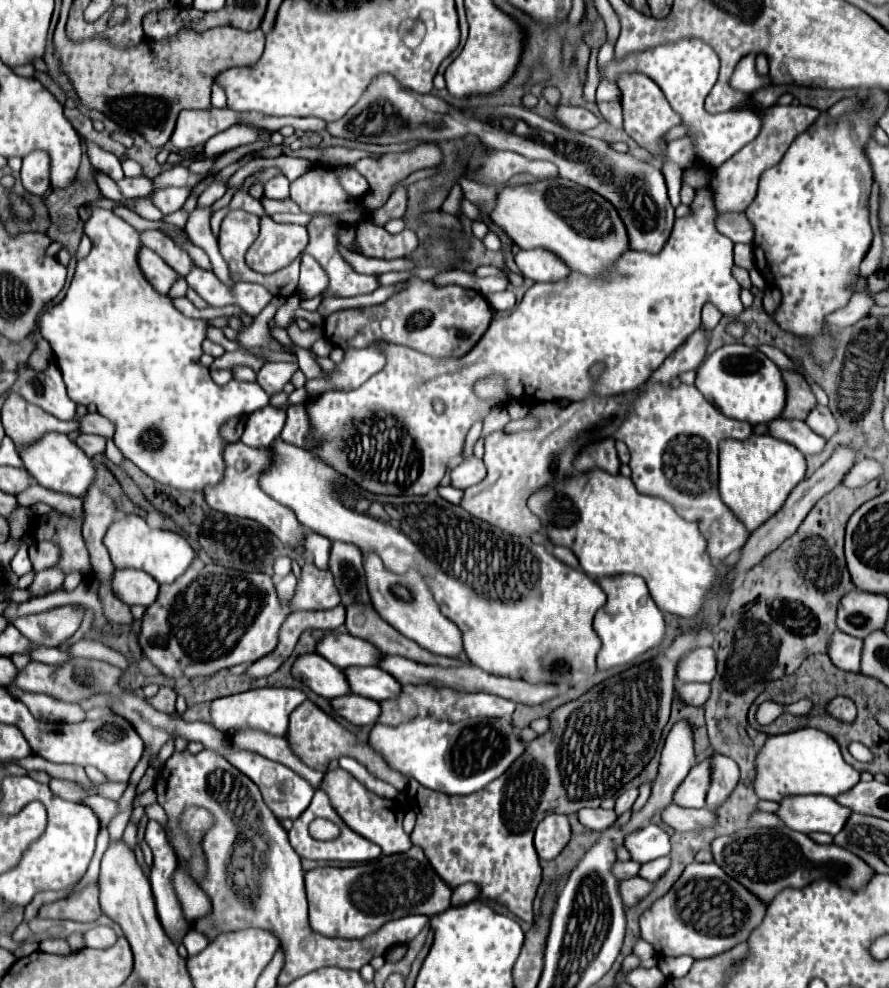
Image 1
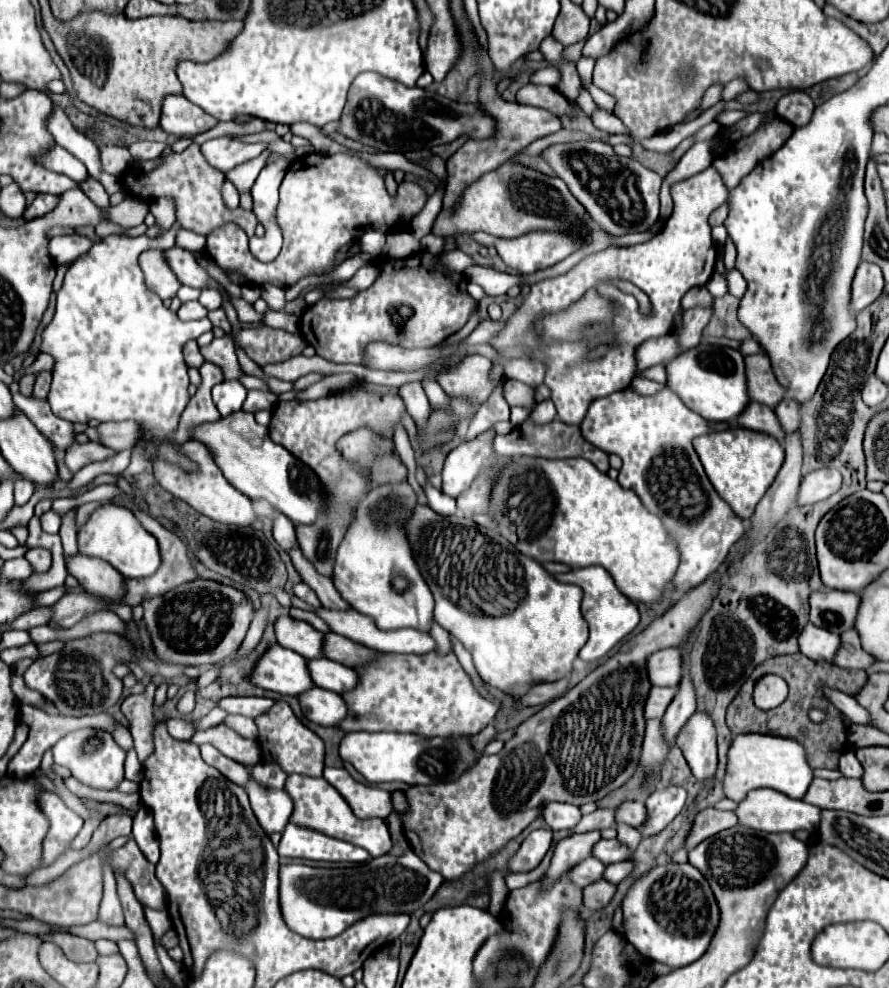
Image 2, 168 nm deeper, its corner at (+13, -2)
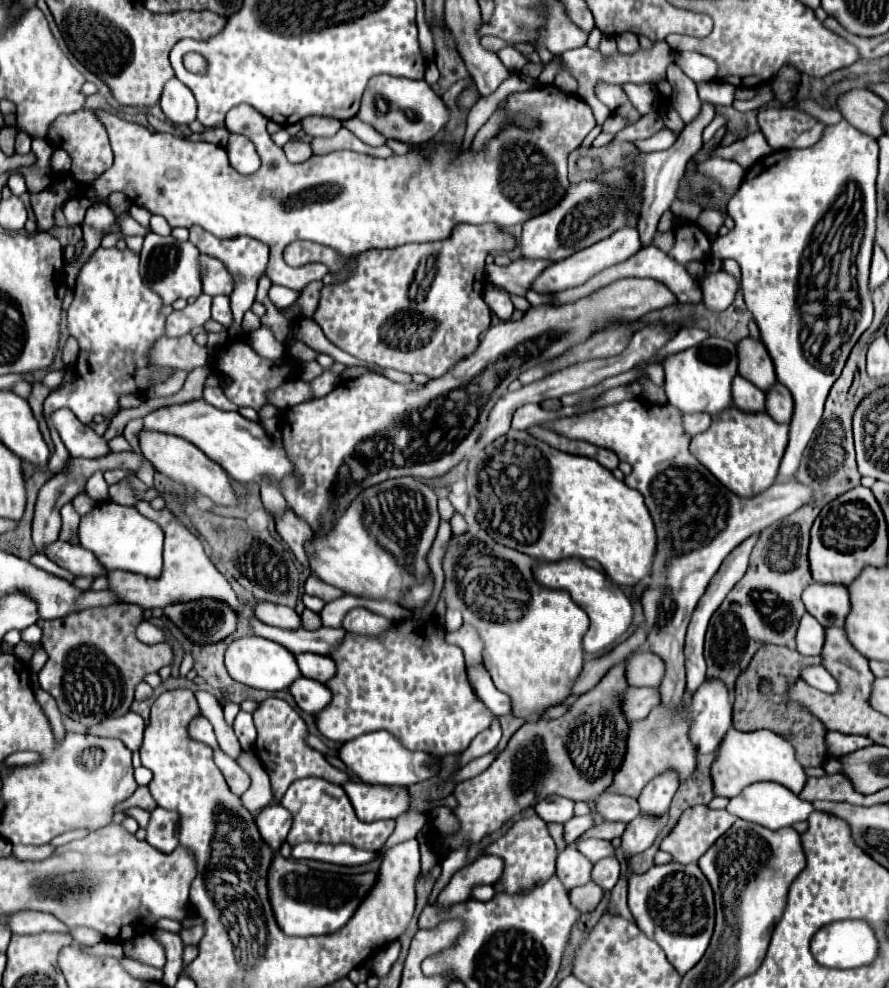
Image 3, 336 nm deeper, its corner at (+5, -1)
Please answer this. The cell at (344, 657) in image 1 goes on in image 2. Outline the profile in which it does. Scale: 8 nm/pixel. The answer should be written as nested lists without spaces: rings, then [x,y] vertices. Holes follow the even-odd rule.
[[[289,615],[275,621],[275,633],[281,647],[287,647],[305,659],[325,657],[325,633],[317,631],[305,621],[297,621]]]

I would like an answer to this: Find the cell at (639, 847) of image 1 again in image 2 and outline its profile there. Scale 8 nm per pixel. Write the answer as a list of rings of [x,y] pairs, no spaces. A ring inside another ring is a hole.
[[[601,839],[597,845],[595,845],[595,851],[593,851],[593,857],[601,859],[601,863],[619,863],[619,861],[625,861],[625,859],[633,859],[633,851],[621,843],[619,839]]]

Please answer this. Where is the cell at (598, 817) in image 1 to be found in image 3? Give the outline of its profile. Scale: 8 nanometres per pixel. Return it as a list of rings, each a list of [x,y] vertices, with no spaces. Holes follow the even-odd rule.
[[[551,796],[551,798],[545,798],[541,802],[537,802],[535,806],[535,812],[537,816],[541,814],[541,818],[545,822],[567,822],[571,816],[573,816],[573,800],[569,798],[561,798],[561,796]]]

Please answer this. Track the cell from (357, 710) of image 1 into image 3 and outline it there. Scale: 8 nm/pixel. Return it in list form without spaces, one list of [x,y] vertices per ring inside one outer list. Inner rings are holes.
[[[303,676],[289,686],[289,692],[295,698],[297,706],[309,714],[319,714],[327,706],[327,702],[331,702],[331,694],[325,684],[307,680]]]

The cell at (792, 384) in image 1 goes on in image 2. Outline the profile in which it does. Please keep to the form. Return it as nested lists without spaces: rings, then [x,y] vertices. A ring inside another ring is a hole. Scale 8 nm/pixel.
[[[765,353],[745,355],[745,363],[747,363],[747,383],[751,383],[751,399],[775,409],[783,401],[787,389],[779,385],[769,357]]]

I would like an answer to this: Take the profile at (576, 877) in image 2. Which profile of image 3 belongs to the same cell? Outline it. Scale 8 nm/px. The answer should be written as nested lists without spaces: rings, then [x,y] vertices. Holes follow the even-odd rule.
[[[573,844],[557,854],[555,874],[567,890],[587,884],[591,880],[591,868],[593,868],[593,862],[583,858],[583,854],[579,854],[579,850],[575,850]]]

